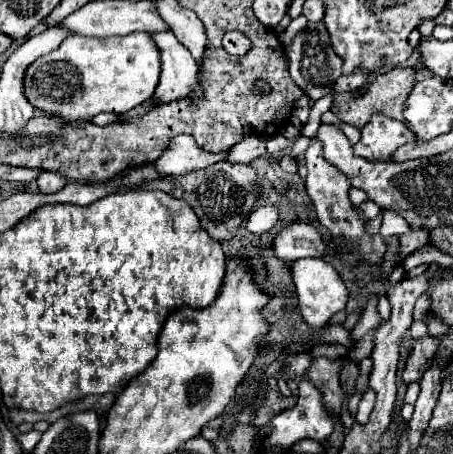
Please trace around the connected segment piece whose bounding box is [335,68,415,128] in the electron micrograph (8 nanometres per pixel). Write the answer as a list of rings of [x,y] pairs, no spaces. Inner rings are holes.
[[[393,68],[389,72],[383,72],[383,74],[375,76],[365,90],[335,94],[335,102],[349,104],[349,112],[337,112],[337,118],[345,124],[355,126],[355,128],[363,128],[371,120],[371,116],[377,112],[391,116],[391,118],[397,118],[397,120],[403,120],[403,100],[411,92],[413,84],[415,84],[415,70],[413,68]]]

